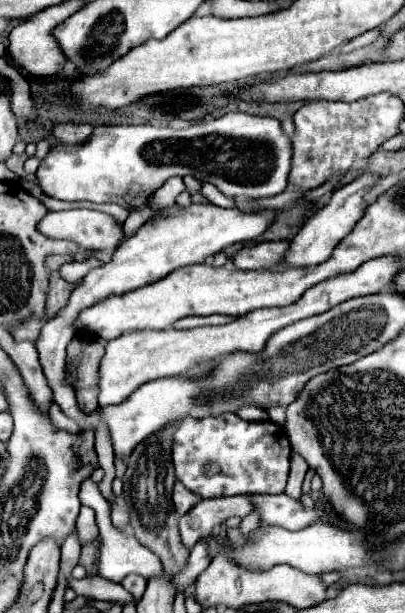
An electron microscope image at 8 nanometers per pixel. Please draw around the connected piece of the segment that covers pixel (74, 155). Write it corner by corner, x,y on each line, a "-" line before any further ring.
244,112
226,114
206,124
192,124
182,130
156,128
150,124
140,126
96,126
84,144
62,146
52,136
52,150
42,160
36,176
44,194
58,200
90,200
90,202
114,202
126,210
136,210
146,204
154,190
158,190
172,176
194,176
200,182
214,184
220,192
232,198
270,198
286,190
292,144
280,128
276,118
250,116

